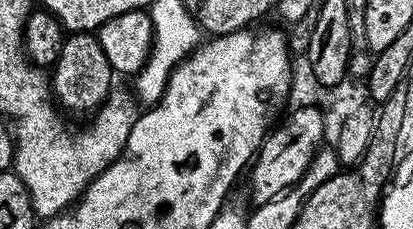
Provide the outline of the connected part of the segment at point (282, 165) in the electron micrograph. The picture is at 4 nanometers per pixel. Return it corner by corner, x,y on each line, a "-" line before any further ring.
316,105
303,107
301,110
294,110
287,114
269,132
264,138
264,142
260,144
260,148
250,165
248,177
248,189
252,192
253,206
265,205
276,200
277,197
289,192
302,179
302,175
306,175
306,171
310,167
310,163
316,158
316,153
325,144
323,135
323,117
324,109

